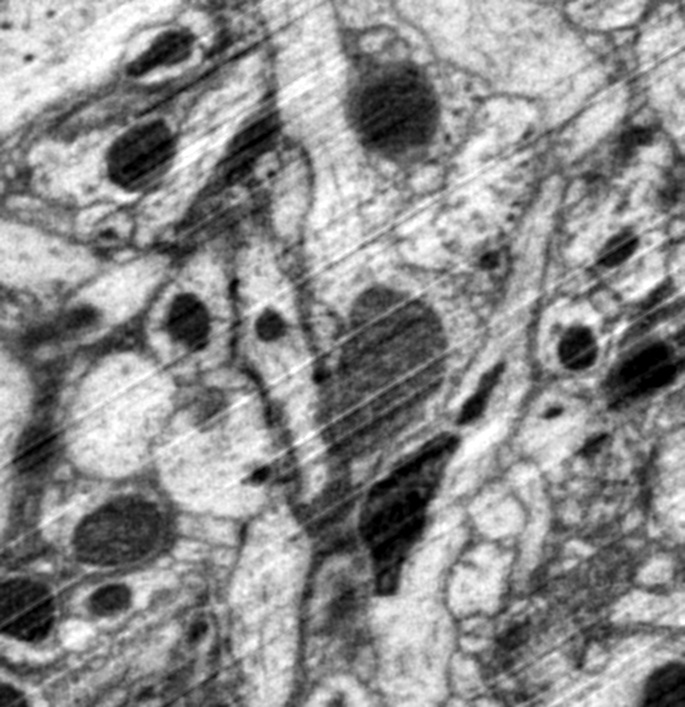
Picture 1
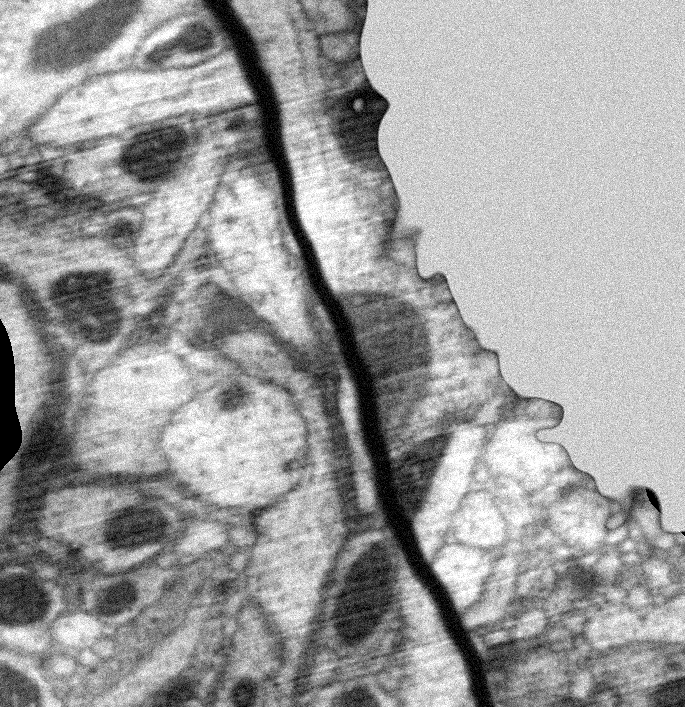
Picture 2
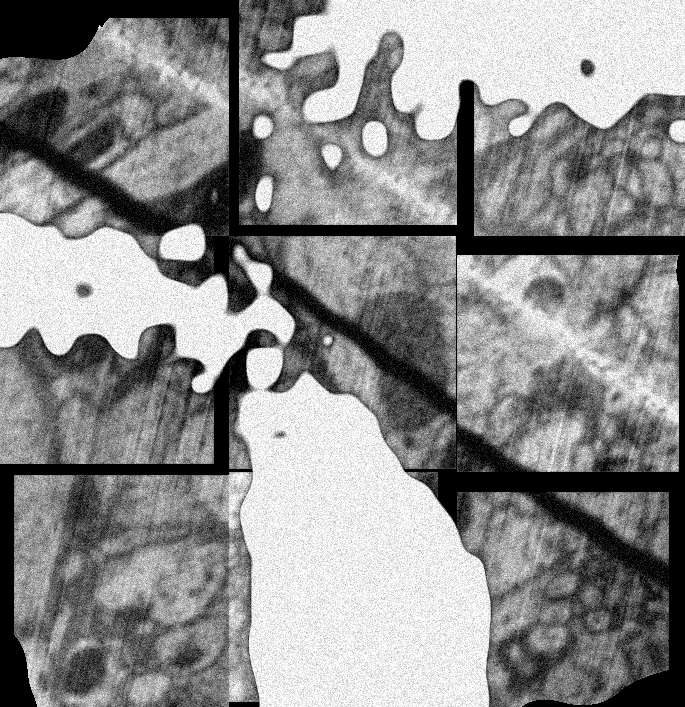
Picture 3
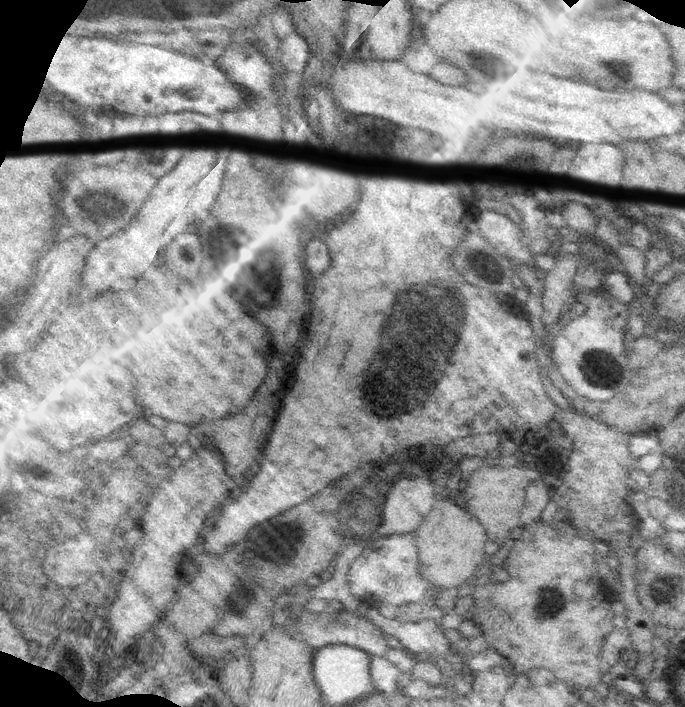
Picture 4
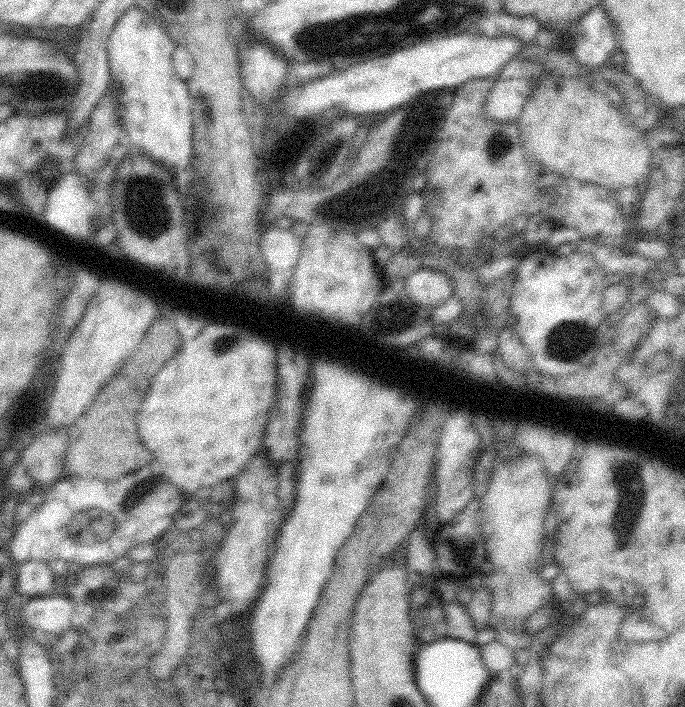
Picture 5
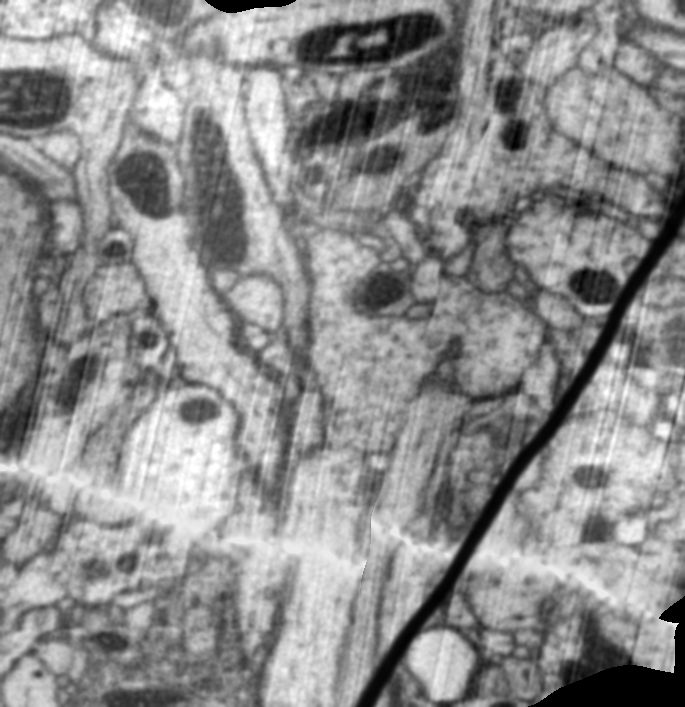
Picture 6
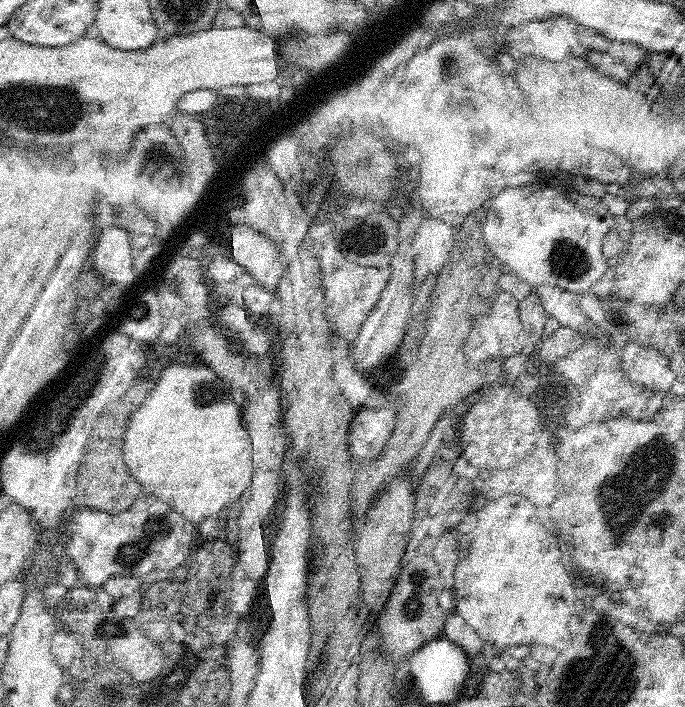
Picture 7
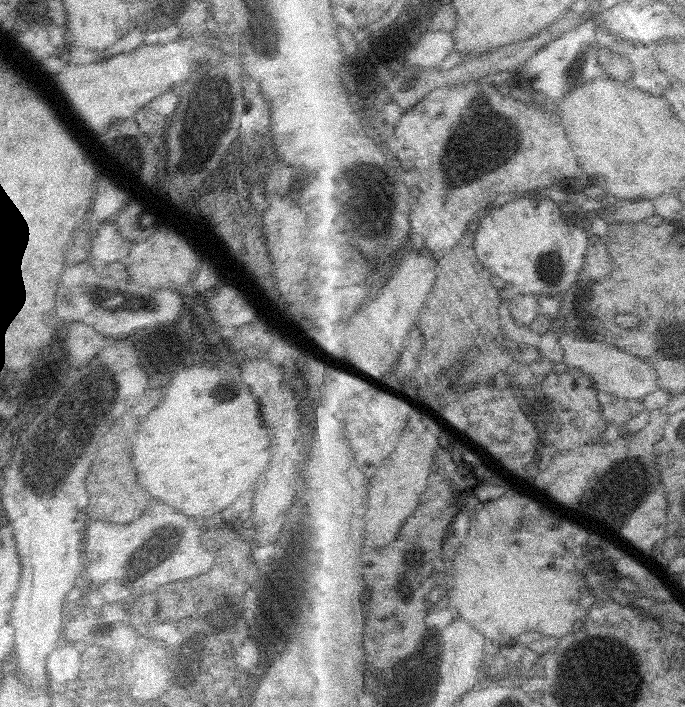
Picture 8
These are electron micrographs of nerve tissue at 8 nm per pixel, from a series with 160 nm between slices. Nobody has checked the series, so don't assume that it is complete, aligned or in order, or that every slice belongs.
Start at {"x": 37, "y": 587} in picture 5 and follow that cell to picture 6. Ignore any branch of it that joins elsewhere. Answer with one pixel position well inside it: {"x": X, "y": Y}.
{"x": 12, "y": 646}

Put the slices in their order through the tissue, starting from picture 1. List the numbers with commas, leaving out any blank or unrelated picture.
1, 2, 3, 4, 5, 6, 7, 8

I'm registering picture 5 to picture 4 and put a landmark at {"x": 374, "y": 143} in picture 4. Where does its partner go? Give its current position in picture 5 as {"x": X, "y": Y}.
{"x": 274, "y": 152}

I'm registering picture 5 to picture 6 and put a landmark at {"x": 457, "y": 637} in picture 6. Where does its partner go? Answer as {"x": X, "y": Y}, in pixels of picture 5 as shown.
{"x": 463, "y": 655}

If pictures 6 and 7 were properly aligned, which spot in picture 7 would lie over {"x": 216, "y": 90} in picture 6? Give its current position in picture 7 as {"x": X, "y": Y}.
{"x": 244, "y": 114}

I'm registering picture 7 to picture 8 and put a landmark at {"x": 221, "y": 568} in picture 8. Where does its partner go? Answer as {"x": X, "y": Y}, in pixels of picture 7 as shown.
{"x": 217, "y": 568}

